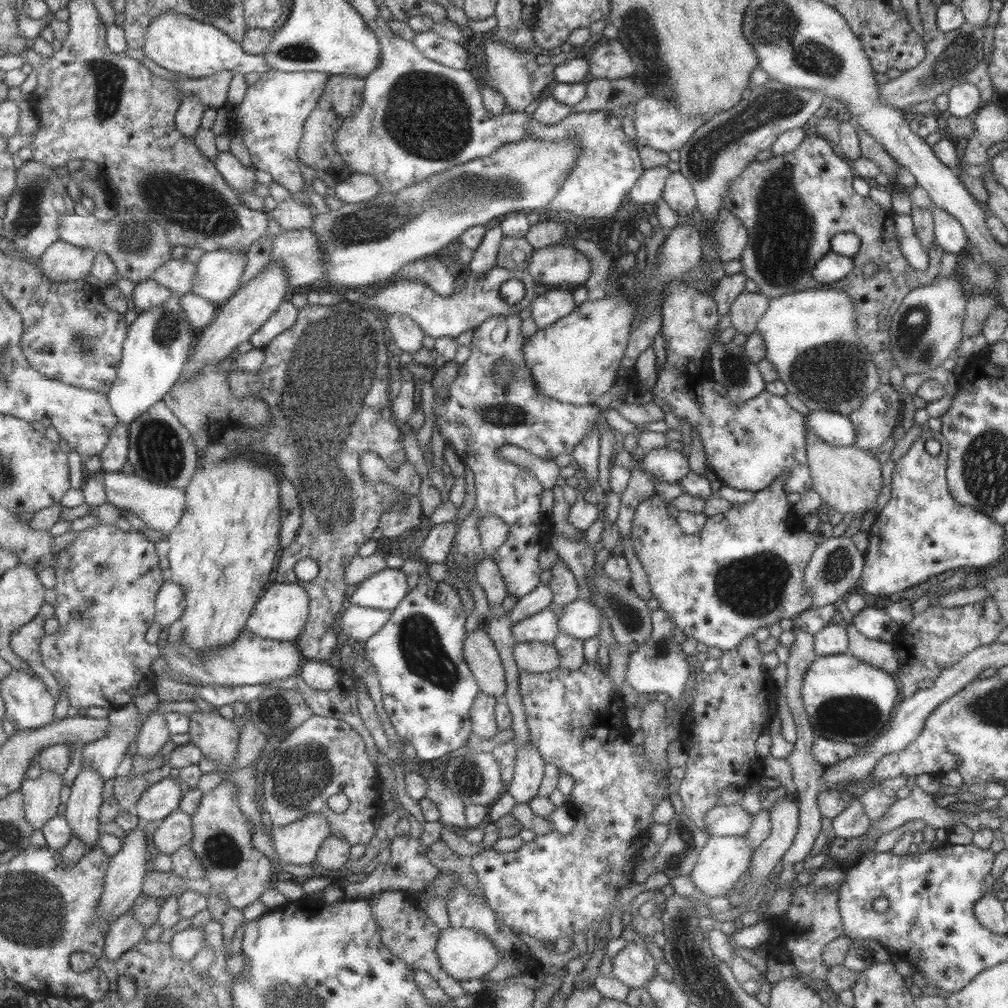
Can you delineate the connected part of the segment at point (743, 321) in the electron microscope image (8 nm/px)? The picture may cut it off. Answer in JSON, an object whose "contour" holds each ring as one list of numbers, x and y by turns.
{"contour":[[759,292,738,294,729,307,731,324,737,333,749,334,756,330,757,321,767,308,768,299]]}

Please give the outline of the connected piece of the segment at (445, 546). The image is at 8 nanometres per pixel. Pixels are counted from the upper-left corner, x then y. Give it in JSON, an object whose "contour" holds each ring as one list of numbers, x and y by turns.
{"contour":[[442,522,433,526,428,536,423,541,421,547,417,550,423,557,423,560,429,564,444,564,447,556,451,554,451,548,455,544,455,533,457,524]]}

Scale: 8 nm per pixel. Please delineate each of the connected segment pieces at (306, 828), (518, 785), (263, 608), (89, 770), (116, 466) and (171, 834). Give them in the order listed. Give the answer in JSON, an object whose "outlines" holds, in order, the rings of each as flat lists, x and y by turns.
{"outlines":[[[311,813,285,827,273,825,275,848,285,863,307,865,318,858,319,849,326,838,332,835,332,824,321,813]],[[527,740,527,745,516,747,515,750,515,767,513,778,505,785,505,792,510,794,516,803,526,803,530,798,537,794,539,783,543,778,543,757,539,756,537,749]],[[275,582,268,587,251,614,247,628,263,638,296,642,310,620,310,593,300,584]],[[85,767,74,779,71,795,65,804,64,815,70,821,74,834,81,837,89,850,99,844,99,816,103,799,105,779,95,767]],[[119,421,111,433,110,442,99,455,104,462,104,471,121,472,128,462,130,450,130,426]],[[180,808,170,814,153,833,154,850,171,856,186,844,191,845,194,837,192,816]]]}

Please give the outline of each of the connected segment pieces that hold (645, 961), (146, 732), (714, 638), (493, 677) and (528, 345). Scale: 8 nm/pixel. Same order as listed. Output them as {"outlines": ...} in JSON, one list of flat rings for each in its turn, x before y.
{"outlines":[[[642,935,627,944,610,958,611,976,629,988,641,988,655,974,657,960,651,957,643,943]],[[157,708,140,729,136,754,143,759,157,756,163,750,163,746,171,741,171,736,166,713]],[[788,472,787,474,779,475,769,486,754,493,753,500,745,504,732,504,731,509,725,513,707,516,703,528,691,535,683,534,683,531,677,524,676,518,667,515,666,504,657,494,647,497,635,507,630,532,632,549,646,572,651,594,659,603,660,610,663,610,669,616,669,619,676,624,683,635,687,637,692,636,693,639,704,644,706,647,715,647,721,649,722,652,731,651,743,641,743,638,751,635,755,630,761,627,768,628,771,624,779,623,783,619,792,620,796,615,803,613,807,609,807,606,811,606,812,596,804,587,803,575,805,567,818,544,813,541,811,533,804,531,800,527,800,518,795,516,791,504,785,499,788,495,786,493,787,478]],[[484,623,467,634,467,640,463,644,463,657,470,665,479,689,487,696,502,699,506,691,504,669]],[[614,290,608,297,578,304,567,316,524,339,524,363,540,393,559,403,594,405,597,398,616,384,617,370,627,348,631,323,636,315,635,300,627,300,629,292]]]}

